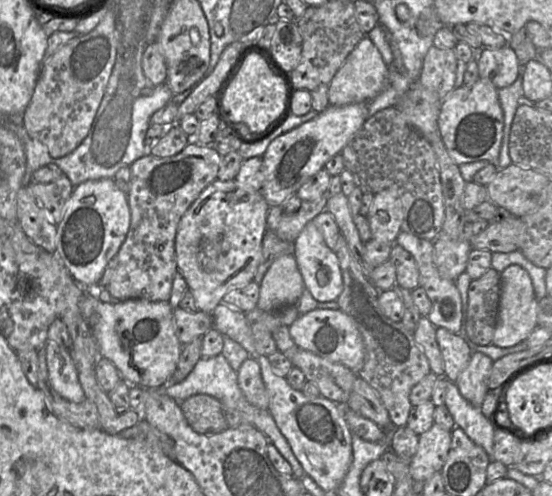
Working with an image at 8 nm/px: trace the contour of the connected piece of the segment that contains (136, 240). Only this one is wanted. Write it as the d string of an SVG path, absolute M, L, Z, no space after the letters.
M188 143L185 148L178 154L171 157L156 157L152 155L145 155L135 160L129 166L121 168L113 177L114 183L117 187L125 194L130 212L131 212L131 223L127 236L121 245L117 254L109 261L107 267L103 273L102 278L98 282L98 286L109 293L109 295L117 301L127 300L149 300L149 301L168 301L171 295L173 281L175 275L178 273L177 262L175 256L175 238L177 233L178 224L192 205L192 203L199 197L203 190L217 180L217 175L220 167L222 156L211 146L202 146L196 143Z

